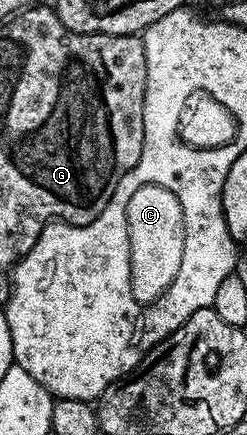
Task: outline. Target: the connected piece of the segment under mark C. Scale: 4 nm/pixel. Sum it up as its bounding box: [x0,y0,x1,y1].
[127,183,183,304]

